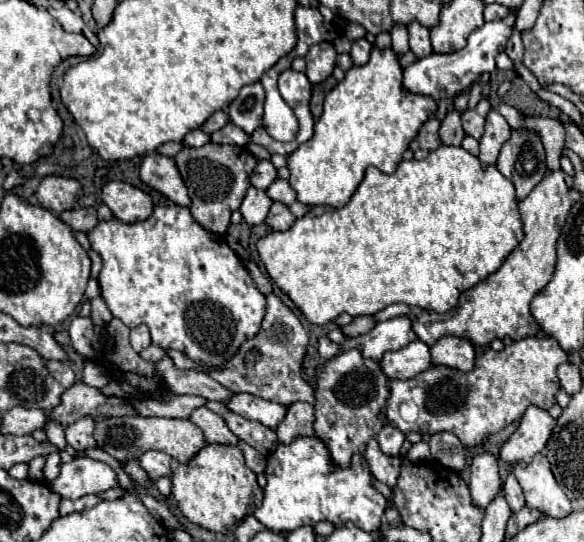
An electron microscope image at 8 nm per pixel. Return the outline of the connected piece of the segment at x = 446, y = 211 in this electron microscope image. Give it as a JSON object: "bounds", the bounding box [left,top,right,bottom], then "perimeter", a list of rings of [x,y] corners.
{"bounds":[257,145,523,325],"perimeter":[[[439,145],[423,161],[401,161],[393,175],[369,167],[345,207],[313,207],[291,229],[271,231],[259,239],[257,251],[269,277],[291,297],[301,313],[311,323],[325,325],[341,313],[353,317],[373,315],[393,303],[437,313],[451,311],[459,295],[495,273],[523,237],[513,181],[501,175],[495,165],[483,167],[463,147]]]}

